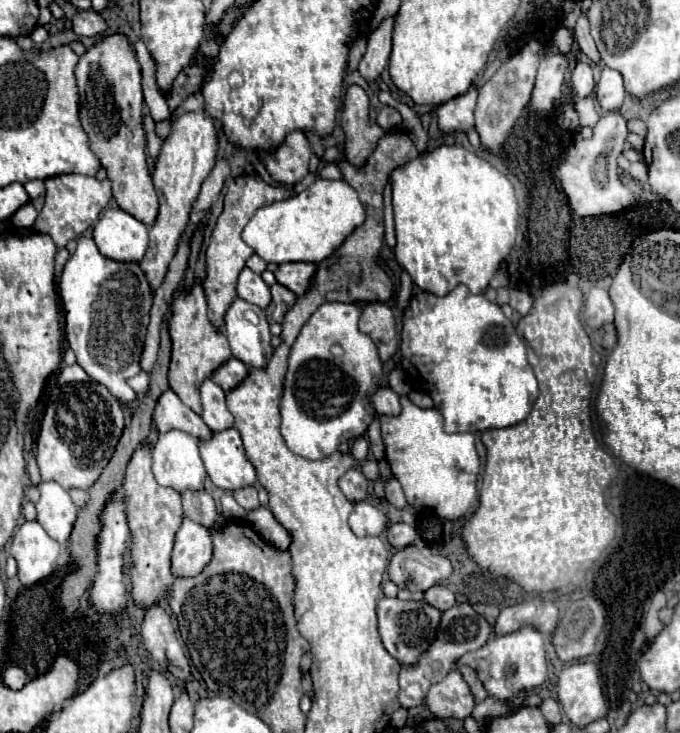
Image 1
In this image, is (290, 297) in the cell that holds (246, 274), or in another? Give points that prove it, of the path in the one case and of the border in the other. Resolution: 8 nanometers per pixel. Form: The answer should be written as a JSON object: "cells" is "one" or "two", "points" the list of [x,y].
{"cells":"two","points":[[265,311],[269,309],[272,303],[272,293],[270,287]]}

